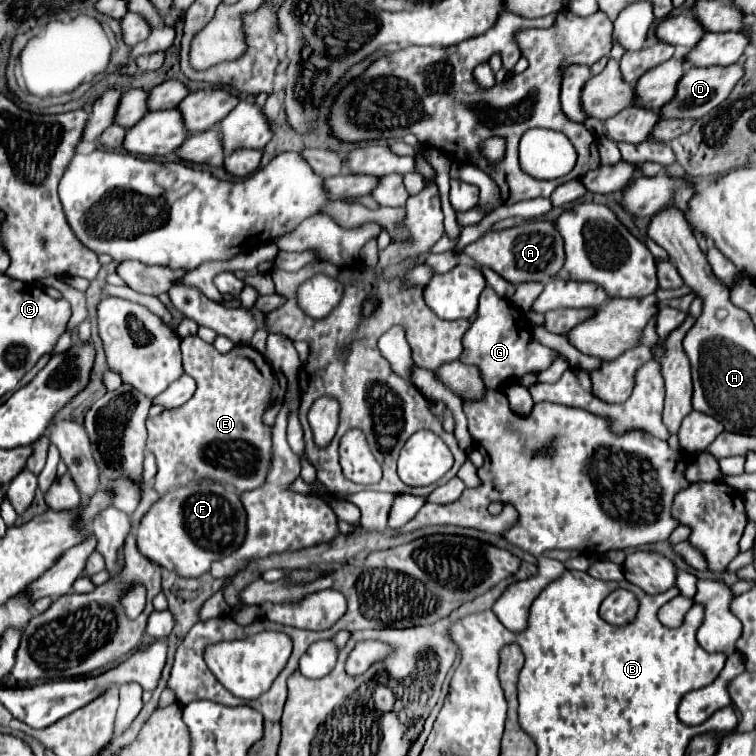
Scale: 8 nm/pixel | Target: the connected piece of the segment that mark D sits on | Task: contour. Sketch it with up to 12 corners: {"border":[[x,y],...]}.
{"border":[[740,64],[688,68],[664,118],[698,120],[744,76]]}

